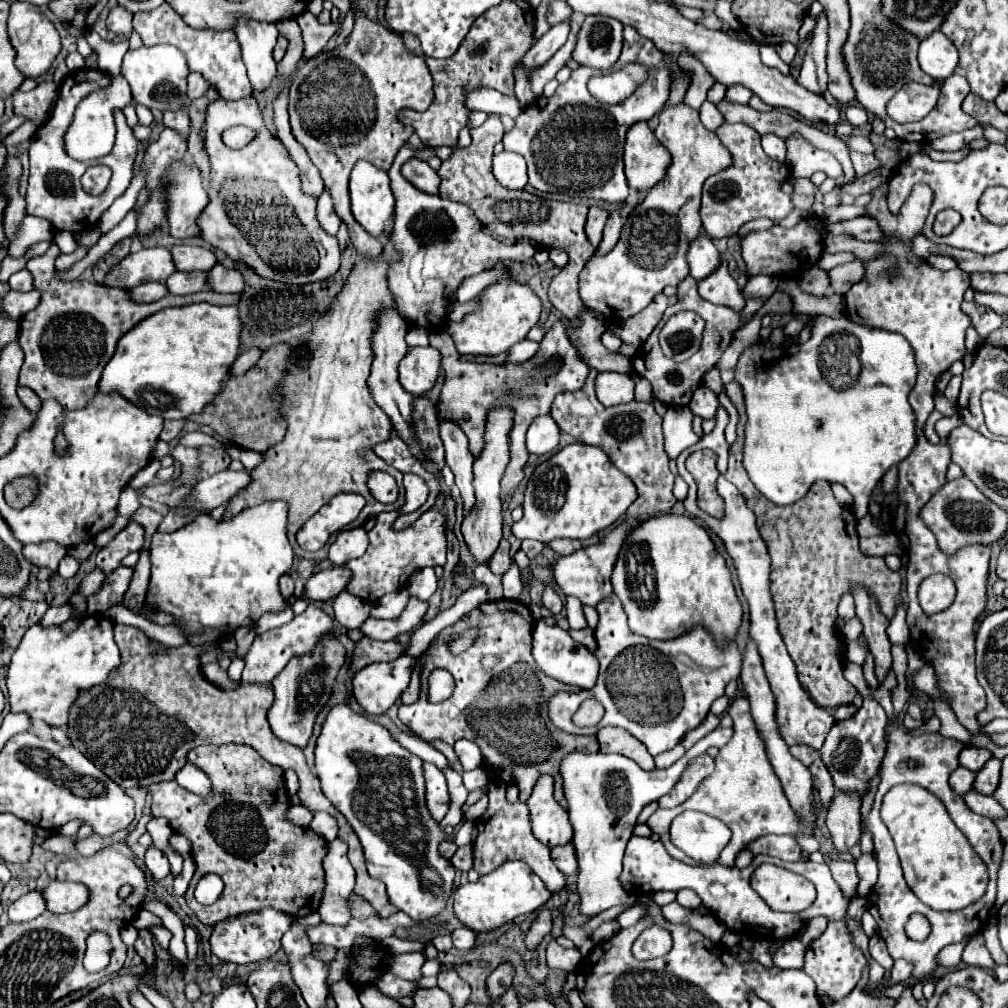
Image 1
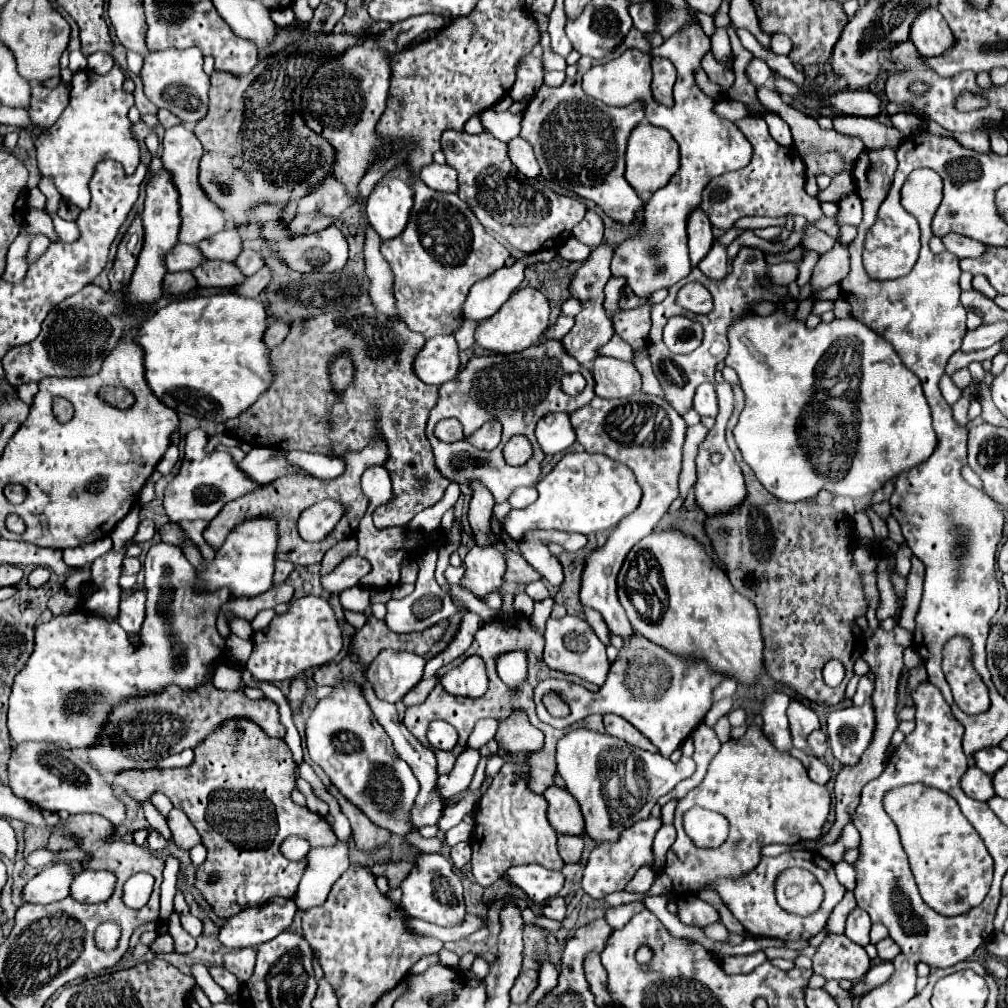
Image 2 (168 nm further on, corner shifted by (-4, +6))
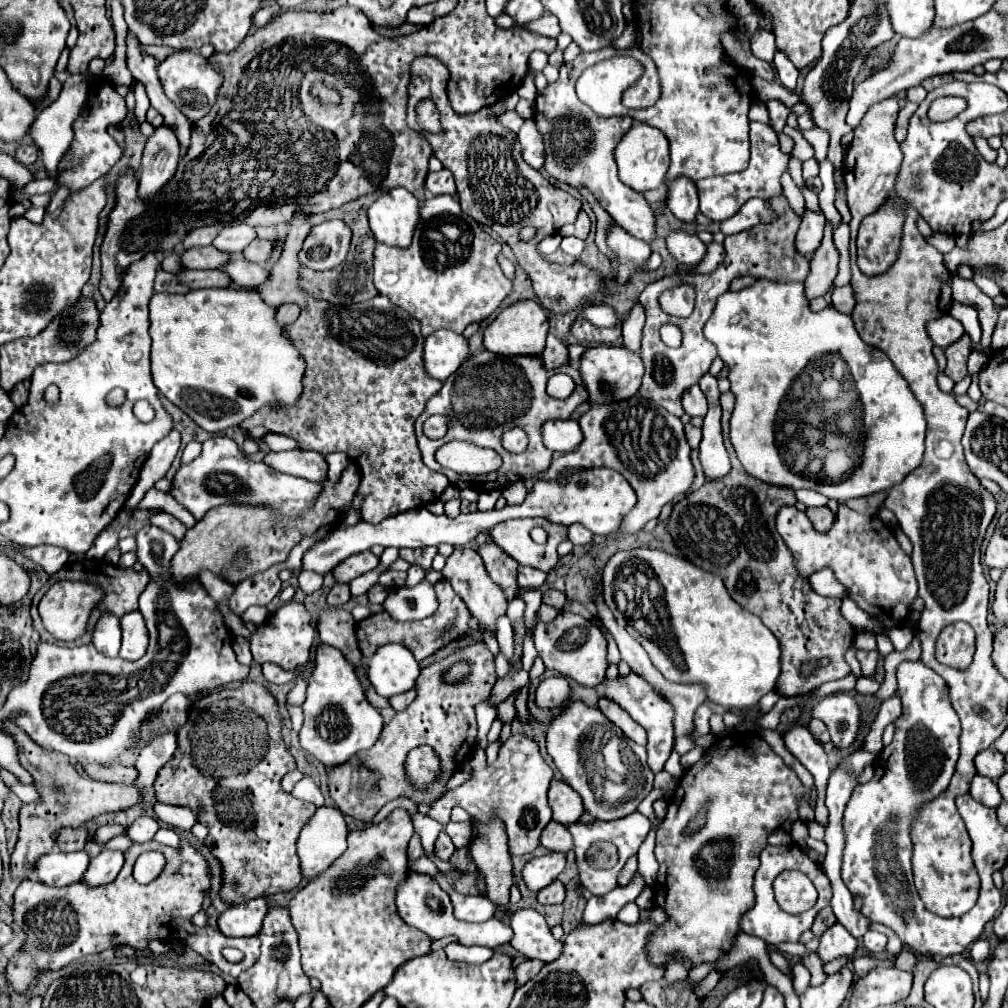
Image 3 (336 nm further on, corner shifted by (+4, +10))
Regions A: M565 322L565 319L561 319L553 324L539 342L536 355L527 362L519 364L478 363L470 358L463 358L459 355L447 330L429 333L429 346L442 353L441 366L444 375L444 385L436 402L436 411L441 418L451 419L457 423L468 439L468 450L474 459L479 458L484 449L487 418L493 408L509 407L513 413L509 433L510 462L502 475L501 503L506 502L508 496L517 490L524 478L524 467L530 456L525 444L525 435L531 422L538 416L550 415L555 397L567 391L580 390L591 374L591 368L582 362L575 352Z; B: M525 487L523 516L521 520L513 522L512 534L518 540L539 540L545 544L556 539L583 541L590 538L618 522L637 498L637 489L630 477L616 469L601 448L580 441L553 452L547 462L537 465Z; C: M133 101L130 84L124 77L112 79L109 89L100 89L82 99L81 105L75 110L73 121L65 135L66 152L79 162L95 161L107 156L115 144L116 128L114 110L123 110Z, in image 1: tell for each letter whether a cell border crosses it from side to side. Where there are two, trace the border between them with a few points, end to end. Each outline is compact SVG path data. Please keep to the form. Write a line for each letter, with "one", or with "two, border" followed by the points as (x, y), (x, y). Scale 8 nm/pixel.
A: one
B: one
C: one

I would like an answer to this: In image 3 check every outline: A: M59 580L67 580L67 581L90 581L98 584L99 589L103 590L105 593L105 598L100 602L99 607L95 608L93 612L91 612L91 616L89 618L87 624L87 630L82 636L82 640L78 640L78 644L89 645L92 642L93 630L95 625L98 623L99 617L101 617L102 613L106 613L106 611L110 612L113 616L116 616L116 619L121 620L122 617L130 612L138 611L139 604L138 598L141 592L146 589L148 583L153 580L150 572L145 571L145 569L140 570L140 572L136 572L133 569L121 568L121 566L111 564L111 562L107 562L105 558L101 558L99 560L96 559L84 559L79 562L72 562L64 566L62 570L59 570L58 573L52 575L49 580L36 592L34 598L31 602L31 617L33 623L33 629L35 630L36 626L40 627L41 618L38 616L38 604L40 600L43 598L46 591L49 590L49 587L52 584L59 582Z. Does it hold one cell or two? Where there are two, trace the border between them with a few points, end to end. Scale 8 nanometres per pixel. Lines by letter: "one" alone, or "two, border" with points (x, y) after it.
A: one

